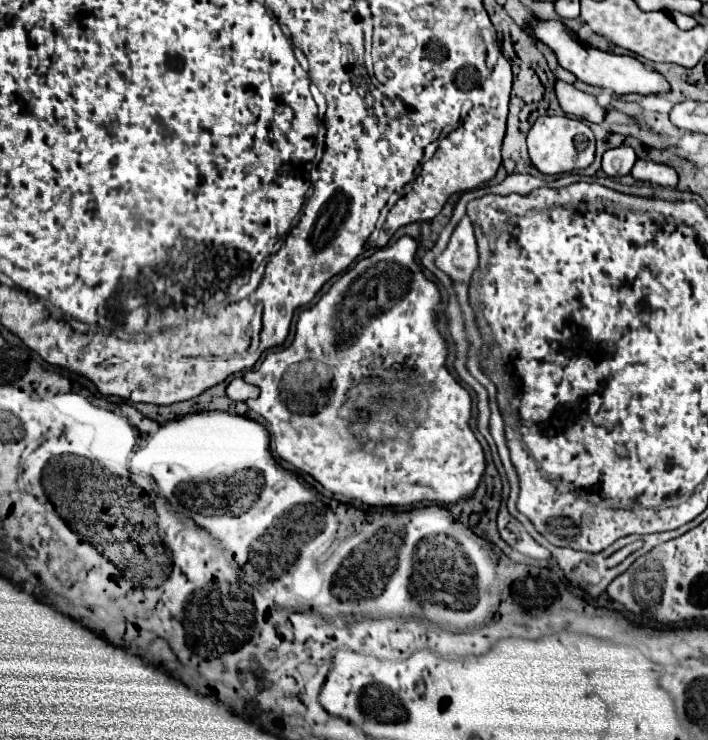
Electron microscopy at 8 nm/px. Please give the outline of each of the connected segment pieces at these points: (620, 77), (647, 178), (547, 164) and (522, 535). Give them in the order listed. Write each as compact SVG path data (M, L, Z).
M528 18L526 20L526 32L546 44L548 48L552 48L552 52L558 58L558 64L572 72L578 80L592 84L592 86L600 86L600 88L610 88L616 94L660 94L660 92L668 92L668 82L664 76L660 76L658 72L646 68L642 62L638 62L632 56L616 56L604 50L598 50L594 46L586 46L578 40L578 36L564 26L560 20L538 20L538 18Z
M636 160L632 168L632 176L644 182L656 182L662 186L676 186L678 184L678 174L672 166L650 162L650 160Z
M540 116L530 132L528 132L528 152L532 158L532 164L542 174L564 174L572 170L580 170L592 164L596 150L596 138L592 130L586 126L586 122L568 118L568 116Z
M504 504L498 510L496 522L498 522L498 532L502 540L510 544L514 550L518 550L520 554L530 556L530 558L550 558L550 552L534 542L534 538L524 530L524 526L508 514Z

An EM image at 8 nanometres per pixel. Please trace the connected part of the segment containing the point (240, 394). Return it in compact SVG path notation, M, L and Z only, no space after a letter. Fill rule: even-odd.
M234 378L228 388L226 388L226 394L230 400L240 400L240 402L246 402L250 398L258 398L258 388L244 382L242 378Z

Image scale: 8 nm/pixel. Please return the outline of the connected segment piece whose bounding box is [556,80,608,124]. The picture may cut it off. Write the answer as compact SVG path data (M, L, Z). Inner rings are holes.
M558 80L556 96L566 114L572 114L576 118L582 118L586 122L596 122L596 124L602 124L606 118L608 110L598 104L596 96L578 90L574 84L566 84Z

